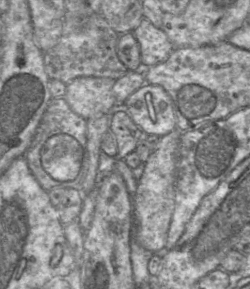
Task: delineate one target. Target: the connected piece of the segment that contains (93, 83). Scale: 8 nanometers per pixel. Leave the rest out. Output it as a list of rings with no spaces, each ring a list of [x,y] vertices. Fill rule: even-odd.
[[[77,77],[67,84],[64,98],[86,120],[103,114],[111,116],[117,104],[113,93],[115,81],[106,77]]]

